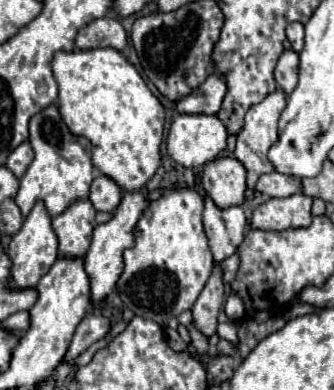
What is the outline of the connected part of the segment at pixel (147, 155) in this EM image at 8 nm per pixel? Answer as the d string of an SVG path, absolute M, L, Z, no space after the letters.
M115 48L59 50L53 58L53 74L59 84L59 106L73 134L91 140L93 166L109 178L117 178L121 190L145 186L159 168L165 108L147 88L137 68Z

